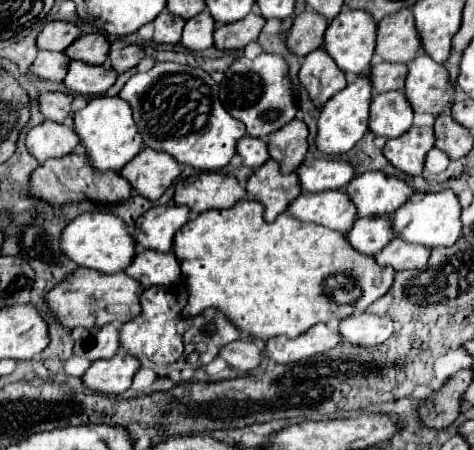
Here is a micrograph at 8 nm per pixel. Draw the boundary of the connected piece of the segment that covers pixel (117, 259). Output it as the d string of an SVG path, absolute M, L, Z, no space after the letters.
M94 211L94 213L84 213L72 219L62 229L60 249L78 267L96 269L100 273L118 273L118 271L124 271L124 267L128 267L128 263L132 261L132 255L136 253L136 243L126 223L120 217L112 213Z

